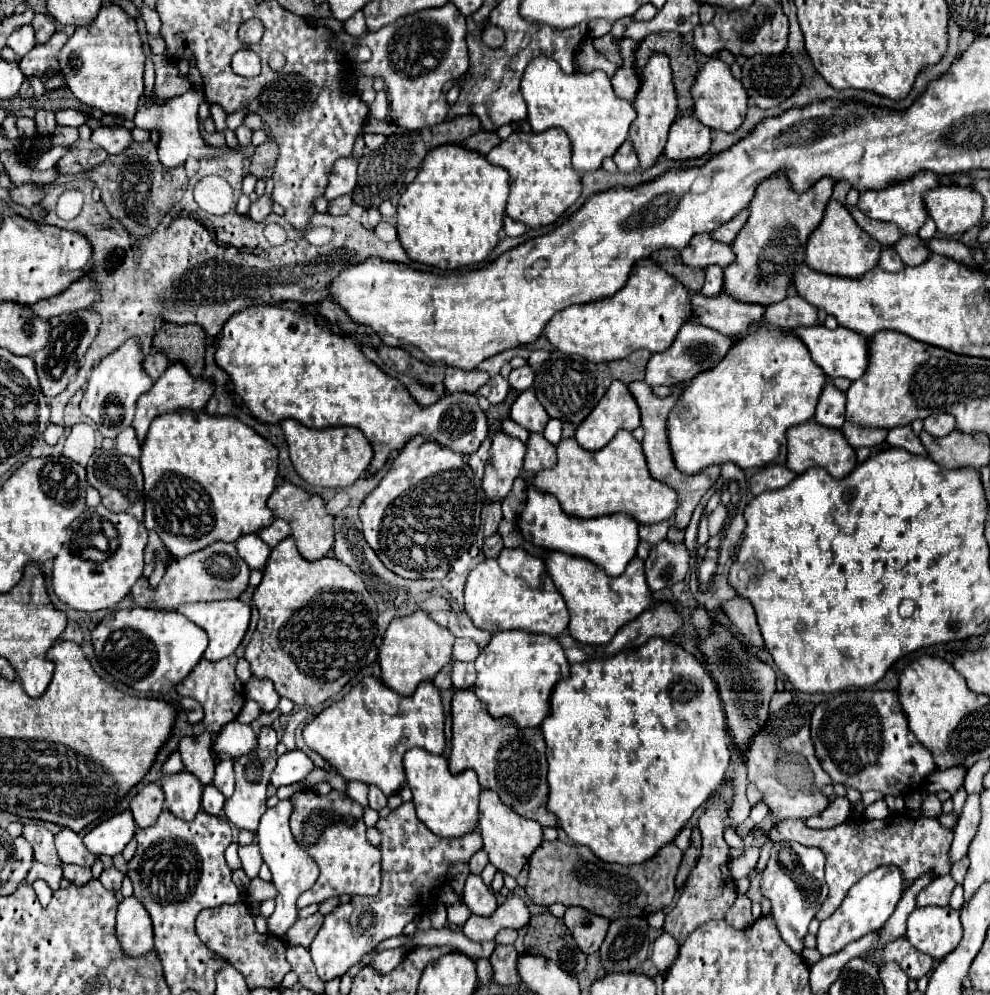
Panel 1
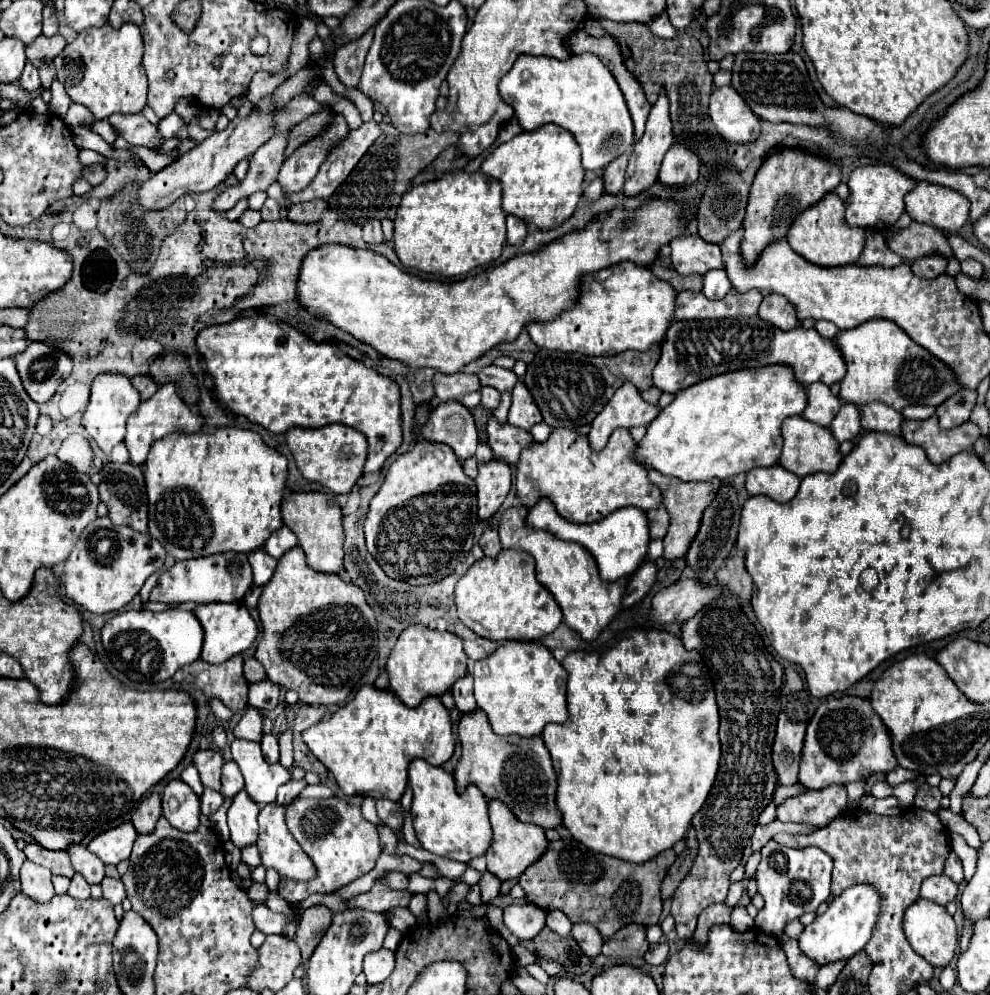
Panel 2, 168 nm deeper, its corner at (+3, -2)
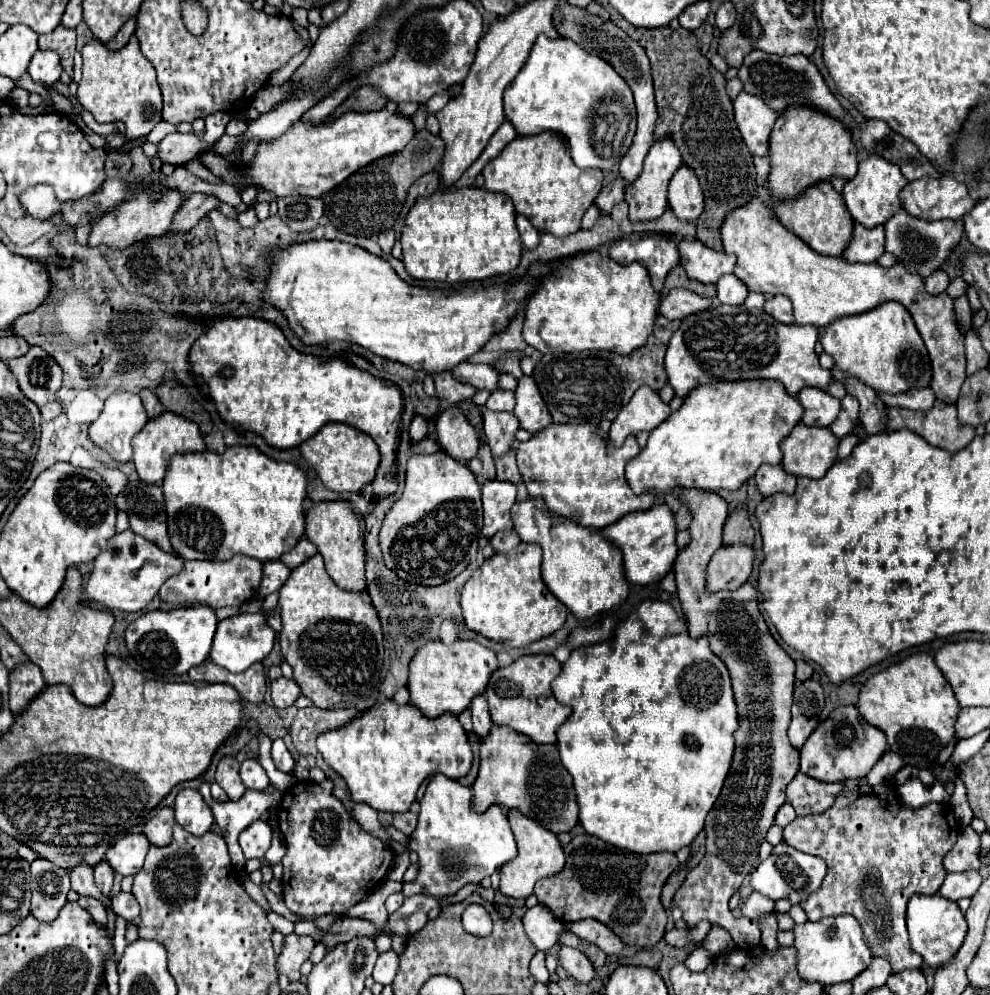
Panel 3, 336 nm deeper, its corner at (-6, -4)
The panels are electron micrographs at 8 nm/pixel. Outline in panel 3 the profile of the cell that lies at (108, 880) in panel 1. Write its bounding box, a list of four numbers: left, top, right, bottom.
[112,892,138,920]

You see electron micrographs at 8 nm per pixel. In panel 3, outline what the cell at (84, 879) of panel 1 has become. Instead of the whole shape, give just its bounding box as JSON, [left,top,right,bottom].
[78,896,108,926]

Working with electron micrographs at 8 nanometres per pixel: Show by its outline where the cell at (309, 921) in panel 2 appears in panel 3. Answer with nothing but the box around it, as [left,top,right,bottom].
[322,918,378,948]

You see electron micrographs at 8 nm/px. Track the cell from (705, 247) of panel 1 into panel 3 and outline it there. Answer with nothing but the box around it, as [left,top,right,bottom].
[678,240,736,284]

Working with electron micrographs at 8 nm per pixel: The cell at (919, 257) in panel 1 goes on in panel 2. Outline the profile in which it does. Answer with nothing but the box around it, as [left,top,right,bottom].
[911,254,947,278]

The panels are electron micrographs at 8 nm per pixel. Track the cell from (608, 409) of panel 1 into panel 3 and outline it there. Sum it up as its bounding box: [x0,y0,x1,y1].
[608,386,670,446]

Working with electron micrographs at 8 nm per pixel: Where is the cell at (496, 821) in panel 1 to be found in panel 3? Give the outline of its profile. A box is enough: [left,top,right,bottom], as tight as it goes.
[500,812,566,900]

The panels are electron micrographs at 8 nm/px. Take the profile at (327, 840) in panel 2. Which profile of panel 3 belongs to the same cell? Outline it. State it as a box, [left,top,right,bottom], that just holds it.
[276,778,390,920]

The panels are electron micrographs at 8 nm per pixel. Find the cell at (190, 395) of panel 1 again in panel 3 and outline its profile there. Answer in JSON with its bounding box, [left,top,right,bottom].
[132,412,204,484]

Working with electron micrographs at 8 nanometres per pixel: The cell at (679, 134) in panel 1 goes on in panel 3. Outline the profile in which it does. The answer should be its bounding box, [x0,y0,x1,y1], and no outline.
[668,164,702,222]

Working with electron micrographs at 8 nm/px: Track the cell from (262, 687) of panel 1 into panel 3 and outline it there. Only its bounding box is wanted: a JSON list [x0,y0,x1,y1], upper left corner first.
[270,676,300,708]

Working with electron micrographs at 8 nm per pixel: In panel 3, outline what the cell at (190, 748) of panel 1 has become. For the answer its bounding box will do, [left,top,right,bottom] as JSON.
[216,756,246,800]

